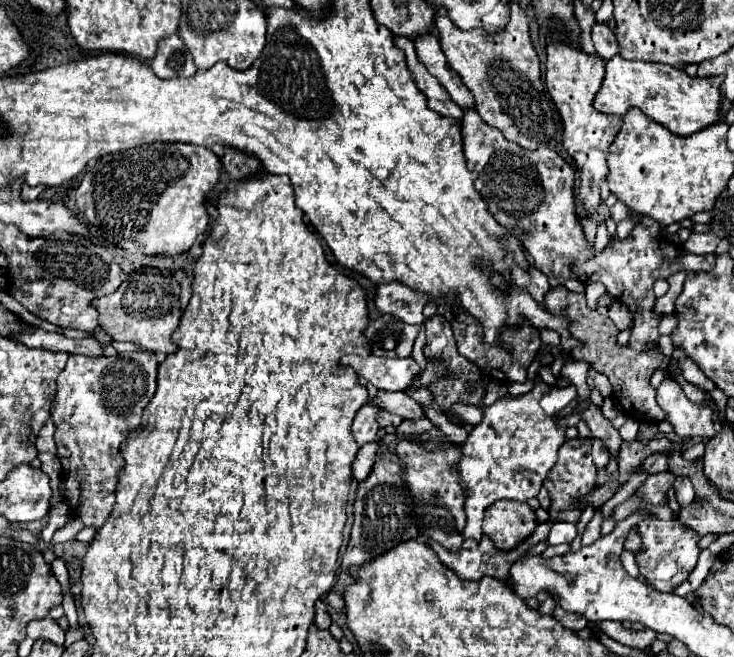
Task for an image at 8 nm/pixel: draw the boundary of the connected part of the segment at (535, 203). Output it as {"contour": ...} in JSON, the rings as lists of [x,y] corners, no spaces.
{"contour":[[[465,108],[463,112],[465,114],[461,122],[467,168],[479,174],[475,188],[487,200],[489,212],[499,220],[499,224],[529,232],[529,238],[525,238],[525,250],[529,252],[529,260],[533,262],[533,266],[549,278],[551,288],[565,284],[567,278],[577,278],[585,284],[603,282],[607,294],[625,304],[633,314],[633,334],[629,346],[641,352],[647,350],[647,342],[657,344],[659,316],[653,312],[653,282],[659,278],[669,278],[673,272],[679,270],[711,270],[715,254],[697,256],[681,250],[679,266],[679,250],[669,240],[665,240],[663,246],[659,224],[655,224],[655,220],[651,218],[643,218],[635,224],[625,240],[611,238],[609,246],[601,254],[593,256],[593,248],[587,246],[585,234],[575,216],[575,198],[571,188],[575,180],[573,168],[547,144],[541,144],[535,150],[523,150],[517,144],[505,140],[497,128],[483,124],[481,116],[475,110]]]}

